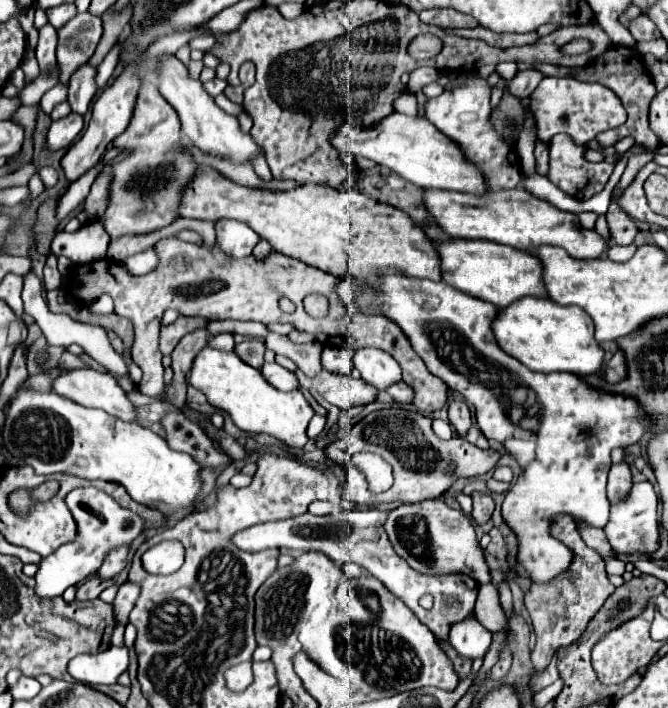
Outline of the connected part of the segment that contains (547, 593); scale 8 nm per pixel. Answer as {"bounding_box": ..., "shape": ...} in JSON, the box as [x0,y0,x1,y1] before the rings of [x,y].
{"bounding_box":[525,515,615,673],"shape":[[[557,515],[553,519],[551,531],[557,539],[561,539],[563,543],[567,543],[567,547],[571,547],[575,551],[575,559],[573,559],[569,571],[555,577],[547,585],[533,583],[531,591],[525,595],[525,607],[531,615],[533,629],[537,635],[537,647],[531,653],[535,673],[541,673],[543,669],[547,669],[551,657],[555,655],[555,651],[559,647],[571,645],[571,643],[575,643],[575,639],[581,637],[581,633],[585,631],[585,627],[591,621],[591,617],[595,615],[595,611],[599,611],[599,607],[605,603],[607,595],[611,595],[611,591],[615,591],[615,587],[609,583],[609,579],[605,575],[603,557],[595,549],[589,549],[583,543],[583,539],[577,531],[577,525],[573,523],[571,517]]]}

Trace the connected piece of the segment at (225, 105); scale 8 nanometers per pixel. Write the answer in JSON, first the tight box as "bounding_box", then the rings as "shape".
{"bounding_box":[215,93,243,117],"shape":[[[223,93],[215,97],[215,103],[217,103],[217,105],[219,105],[219,107],[225,111],[225,113],[229,113],[229,115],[235,115],[235,117],[237,117],[237,115],[243,111],[243,107],[241,107],[241,105],[237,105],[237,103],[229,101],[229,99],[227,99]]]}

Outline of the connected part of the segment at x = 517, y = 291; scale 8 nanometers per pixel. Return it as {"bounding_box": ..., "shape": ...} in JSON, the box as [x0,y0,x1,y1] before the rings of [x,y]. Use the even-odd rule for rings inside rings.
{"bounding_box":[437,239,549,309],"shape":[[[449,239],[437,243],[441,257],[443,281],[451,287],[493,303],[497,309],[507,307],[523,297],[549,297],[543,281],[543,263],[533,253],[515,251],[515,247],[503,247],[497,243],[479,243],[467,239]]]}

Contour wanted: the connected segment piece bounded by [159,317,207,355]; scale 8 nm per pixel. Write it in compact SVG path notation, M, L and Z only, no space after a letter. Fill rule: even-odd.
M181 317L171 325L161 325L159 331L159 351L163 355L169 355L175 349L175 343L179 343L179 339L187 333L193 331L197 327L205 327L207 319L199 319L199 317Z

